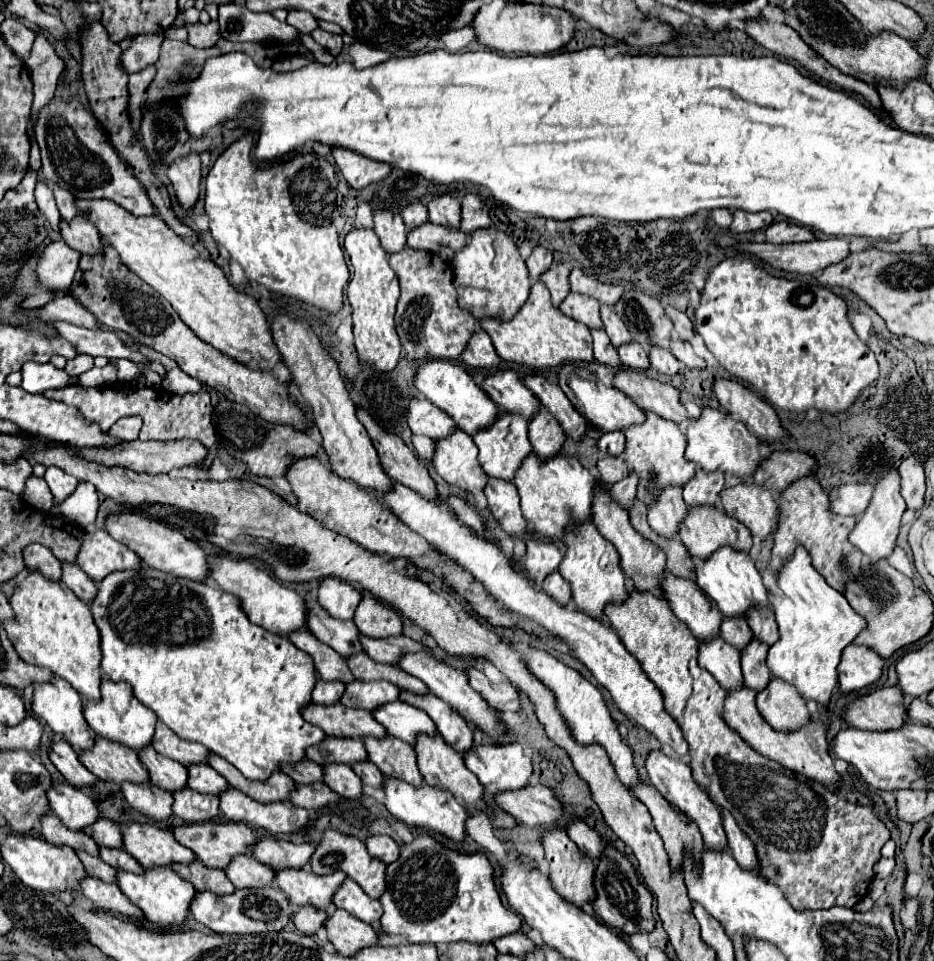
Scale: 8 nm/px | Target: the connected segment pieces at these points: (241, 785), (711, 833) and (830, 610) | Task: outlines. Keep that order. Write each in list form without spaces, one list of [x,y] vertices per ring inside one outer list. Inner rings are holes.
[[[210,754],[208,764],[212,768],[216,768],[218,774],[222,774],[232,788],[248,794],[250,798],[254,798],[254,800],[258,800],[262,804],[282,802],[296,790],[296,784],[292,782],[292,778],[286,776],[284,772],[280,772],[280,770],[276,770],[268,778],[268,782],[252,782],[252,780],[244,778],[230,762],[224,762],[224,758],[220,758],[216,754]]]
[[[650,752],[646,758],[646,770],[650,774],[652,784],[656,786],[656,790],[678,810],[682,810],[690,822],[694,822],[702,834],[704,840],[704,848],[708,852],[720,852],[728,848],[728,840],[724,834],[724,826],[722,826],[722,814],[720,808],[708,798],[708,794],[694,782],[692,778],[692,770],[688,766],[688,762],[680,762],[680,760],[670,760],[664,752]]]
[[[802,546],[796,548],[792,560],[780,566],[778,586],[782,596],[768,594],[780,626],[780,640],[768,650],[768,668],[774,678],[796,686],[802,698],[828,706],[838,688],[840,654],[864,630],[866,620],[852,610],[842,592],[826,584],[810,564],[810,556]]]

